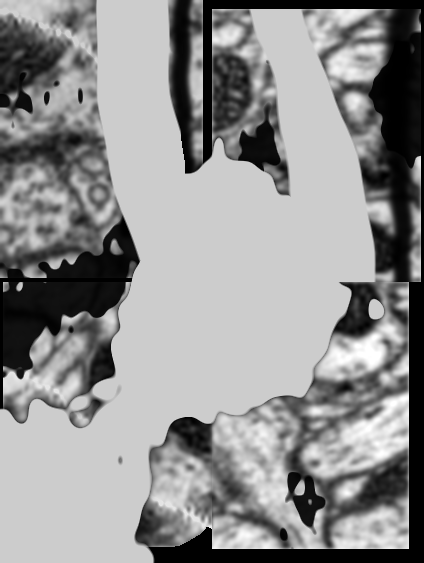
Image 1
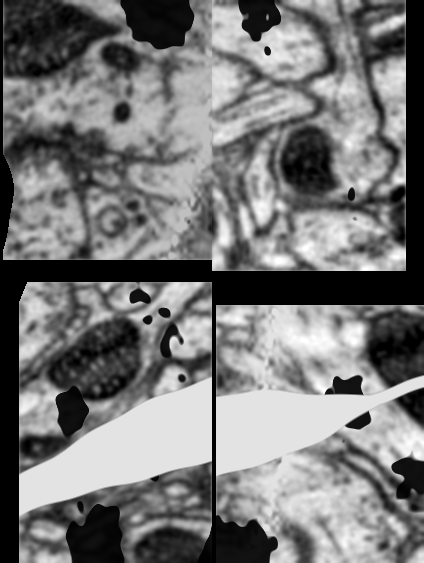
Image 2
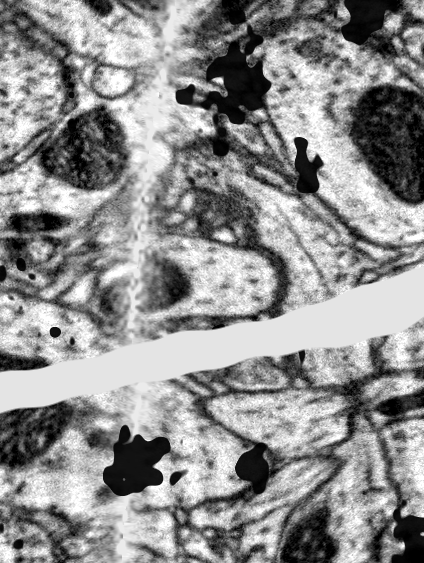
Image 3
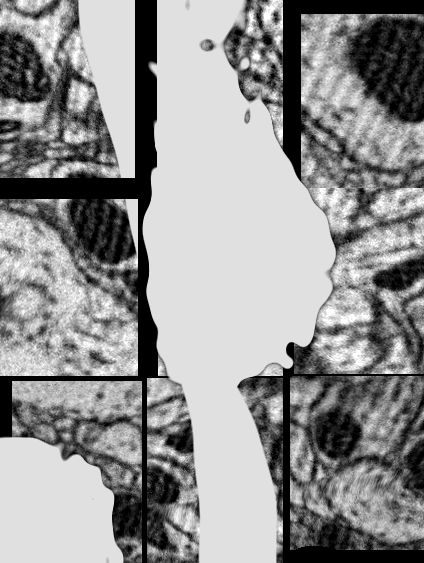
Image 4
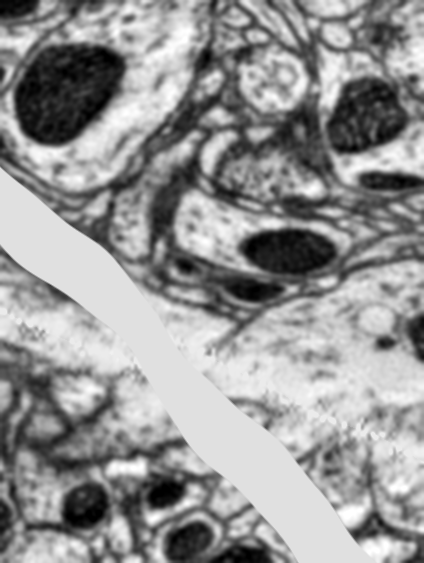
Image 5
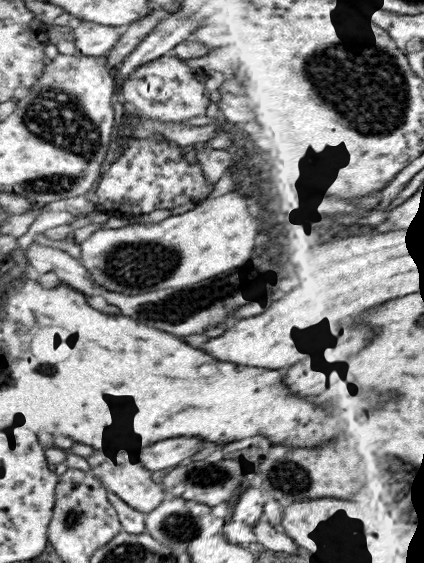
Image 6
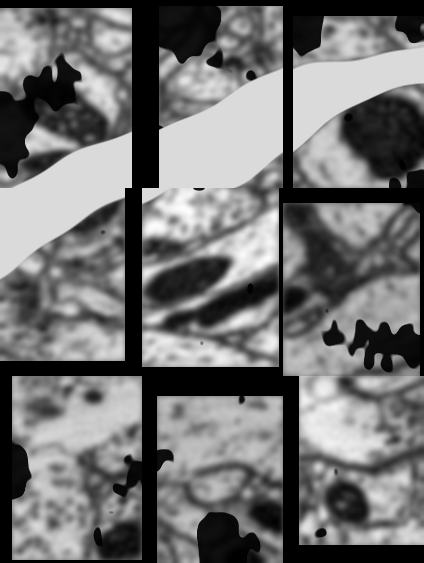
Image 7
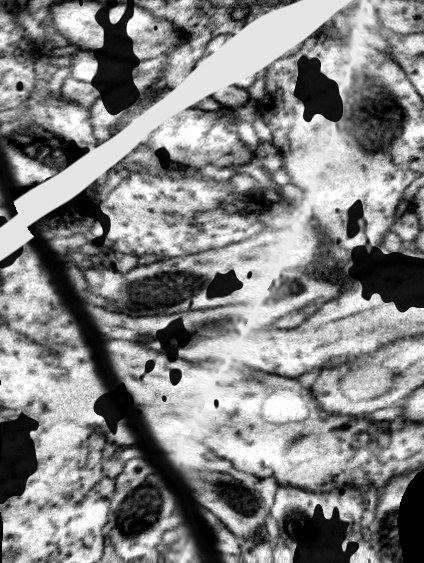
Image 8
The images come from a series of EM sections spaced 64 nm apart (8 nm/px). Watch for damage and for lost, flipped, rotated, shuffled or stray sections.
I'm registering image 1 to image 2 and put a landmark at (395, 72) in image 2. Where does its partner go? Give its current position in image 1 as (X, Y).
(358, 536)

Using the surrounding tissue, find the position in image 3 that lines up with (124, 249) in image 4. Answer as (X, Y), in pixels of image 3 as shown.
(175, 294)

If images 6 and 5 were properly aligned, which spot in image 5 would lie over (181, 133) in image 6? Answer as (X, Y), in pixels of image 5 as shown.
(246, 121)

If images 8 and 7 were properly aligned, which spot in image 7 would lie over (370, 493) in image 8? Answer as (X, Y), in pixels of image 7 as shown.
(422, 471)

